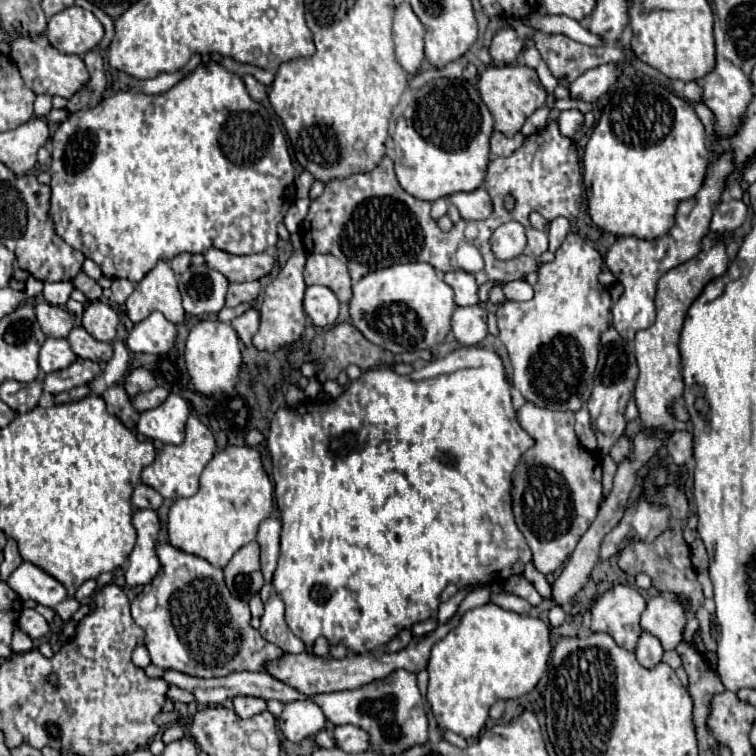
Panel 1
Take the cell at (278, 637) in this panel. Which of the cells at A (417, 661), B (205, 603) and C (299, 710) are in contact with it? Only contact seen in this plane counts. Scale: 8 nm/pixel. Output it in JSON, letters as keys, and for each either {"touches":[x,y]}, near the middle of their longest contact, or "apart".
{"A":{"touches":[295,653]},"B":{"touches":[270,642]},"C":"apart"}

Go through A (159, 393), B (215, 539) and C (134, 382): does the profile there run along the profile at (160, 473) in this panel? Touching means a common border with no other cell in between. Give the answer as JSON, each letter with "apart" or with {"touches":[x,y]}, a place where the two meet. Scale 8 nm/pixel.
{"A":"apart","B":{"touches":[199,479]},"C":"apart"}

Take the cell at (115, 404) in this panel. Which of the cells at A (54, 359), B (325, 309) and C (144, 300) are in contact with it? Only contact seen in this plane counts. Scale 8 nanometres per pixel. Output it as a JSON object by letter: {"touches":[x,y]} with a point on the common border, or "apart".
{"A":"apart","B":"apart","C":"apart"}

